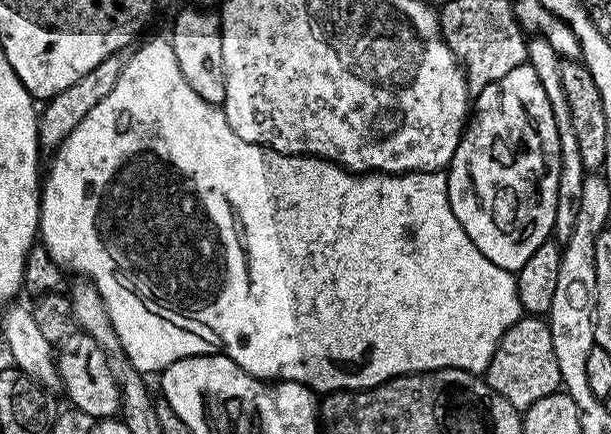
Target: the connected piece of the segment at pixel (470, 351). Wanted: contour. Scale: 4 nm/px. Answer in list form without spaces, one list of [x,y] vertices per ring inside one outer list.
[[[157,36],[149,40],[134,56],[130,55],[125,62],[123,74],[119,74],[119,82],[115,82],[111,94],[71,130],[71,134],[63,142],[63,146],[57,149],[52,157],[53,165],[49,168],[49,176],[44,177],[41,189],[41,226],[39,229],[39,240],[48,250],[51,258],[61,266],[62,269],[77,272],[73,274],[84,274],[99,290],[103,302],[107,306],[107,314],[111,314],[111,326],[115,326],[115,334],[121,343],[121,352],[124,359],[133,365],[136,372],[142,374],[160,373],[171,367],[177,360],[188,356],[226,356],[231,358],[244,372],[251,374],[257,380],[266,382],[280,382],[282,380],[294,380],[305,384],[318,394],[330,392],[341,392],[344,388],[374,388],[385,384],[395,376],[407,376],[410,372],[434,372],[440,368],[462,368],[468,372],[484,373],[485,368],[491,362],[491,358],[497,349],[497,343],[503,338],[503,334],[516,320],[520,320],[523,311],[517,293],[517,277],[512,272],[495,266],[495,262],[488,260],[481,253],[479,246],[467,238],[467,230],[455,218],[449,201],[449,181],[444,171],[436,172],[362,172],[354,174],[341,168],[331,160],[325,160],[321,156],[284,156],[282,152],[276,152],[273,148],[260,148],[257,144],[243,142],[235,130],[227,122],[224,111],[218,105],[203,102],[191,86],[187,86],[187,78],[183,78],[179,71],[179,62],[175,59],[175,50],[171,50],[171,42],[164,36]]]

